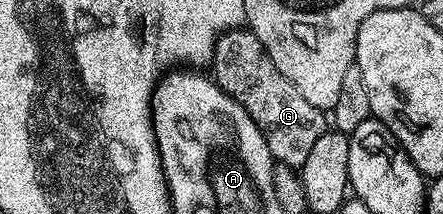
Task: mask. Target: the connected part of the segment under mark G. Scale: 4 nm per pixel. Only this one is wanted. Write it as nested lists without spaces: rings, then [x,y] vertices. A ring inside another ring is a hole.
[[[247,27],[230,29],[217,37],[212,65],[214,70],[216,69],[216,84],[225,89],[248,112],[250,119],[254,119],[270,147],[273,158],[279,164],[299,170],[310,156],[314,142],[326,132],[325,110],[314,107],[314,103],[307,101],[306,95],[302,95],[302,91],[298,91],[298,87],[290,83],[290,79],[286,79],[286,75],[282,75],[278,67],[274,67],[258,35],[254,35]]]

